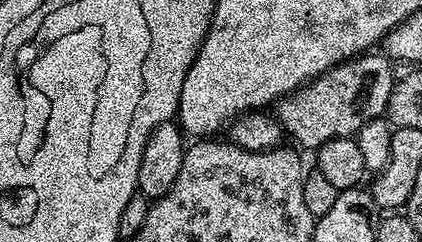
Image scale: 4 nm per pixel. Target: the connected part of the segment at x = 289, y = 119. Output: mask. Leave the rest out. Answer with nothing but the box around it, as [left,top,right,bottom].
[277,53,395,149]

